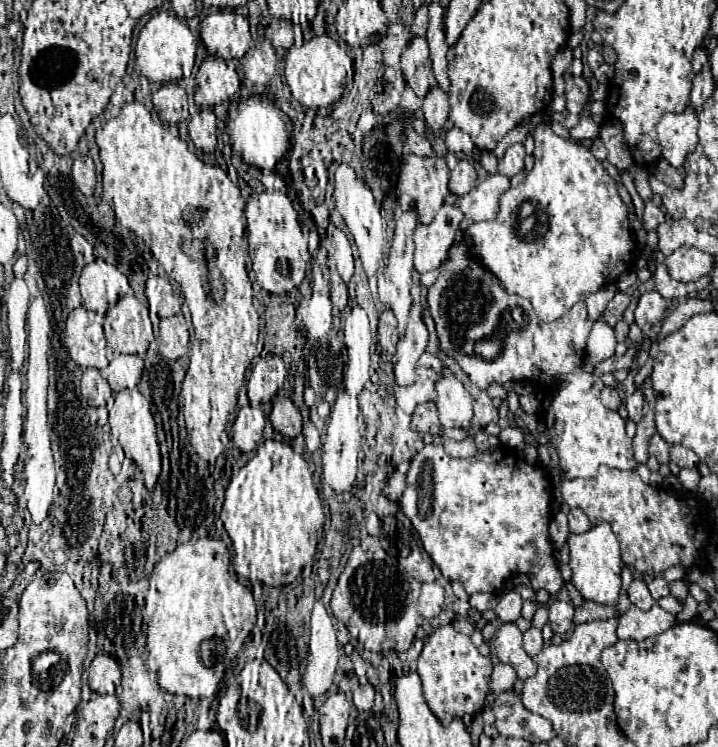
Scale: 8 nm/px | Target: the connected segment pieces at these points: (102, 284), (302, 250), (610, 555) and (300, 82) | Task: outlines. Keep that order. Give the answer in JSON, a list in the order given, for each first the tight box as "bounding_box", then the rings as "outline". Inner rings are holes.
[{"bounding_box":[80,259,130,315],"outline":[[[96,259],[82,269],[80,291],[84,307],[104,315],[112,301],[118,301],[118,297],[124,297],[130,291],[130,285],[126,275],[122,275],[114,265]]]},{"bounding_box":[246,191,310,293],"outline":[[[262,191],[254,195],[250,203],[246,203],[246,219],[252,269],[260,287],[268,293],[286,293],[298,287],[304,279],[310,253],[308,241],[300,229],[298,213],[292,207],[290,199],[280,191]]]},{"bounding_box":[568,523,622,605],"outline":[[[602,523],[602,525],[592,527],[586,533],[570,535],[568,545],[570,545],[572,583],[580,591],[580,595],[600,605],[616,605],[621,591],[622,559],[620,559],[618,539],[612,533],[610,525]]]},{"bounding_box":[284,35,354,109],"outline":[[[322,35],[322,37],[312,37],[302,47],[292,47],[284,61],[284,73],[286,73],[286,83],[292,91],[292,97],[302,107],[318,109],[318,107],[328,107],[342,97],[344,87],[352,79],[354,65],[348,53],[338,45],[336,39]]]}]

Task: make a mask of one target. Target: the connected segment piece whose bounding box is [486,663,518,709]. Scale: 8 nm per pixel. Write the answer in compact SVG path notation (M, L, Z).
M508 663L494 665L492 681L490 681L490 693L486 697L486 707L490 709L490 705L494 703L494 697L498 697L498 693L510 691L514 687L516 679L518 679L518 675L516 675L516 671L514 671L512 665L508 665Z

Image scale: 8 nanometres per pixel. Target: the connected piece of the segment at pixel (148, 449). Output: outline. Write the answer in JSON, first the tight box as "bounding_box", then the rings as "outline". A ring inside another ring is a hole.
{"bounding_box":[110,389,162,491],"outline":[[[124,389],[116,395],[114,405],[110,409],[110,427],[112,427],[112,437],[118,439],[120,447],[124,449],[124,455],[136,463],[136,467],[144,475],[144,485],[148,491],[154,491],[156,481],[160,477],[162,469],[162,457],[158,449],[158,439],[156,439],[156,423],[152,417],[151,402],[138,391],[138,389]]]}

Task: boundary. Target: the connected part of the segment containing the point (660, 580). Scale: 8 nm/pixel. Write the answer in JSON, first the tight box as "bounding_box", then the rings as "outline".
{"bounding_box":[648,575,670,601],"outline":[[[662,575],[654,577],[652,581],[648,581],[648,589],[650,589],[650,593],[652,593],[652,597],[654,597],[656,601],[658,601],[660,597],[666,597],[666,595],[670,595],[668,583],[666,583],[666,579],[664,579]]]}

